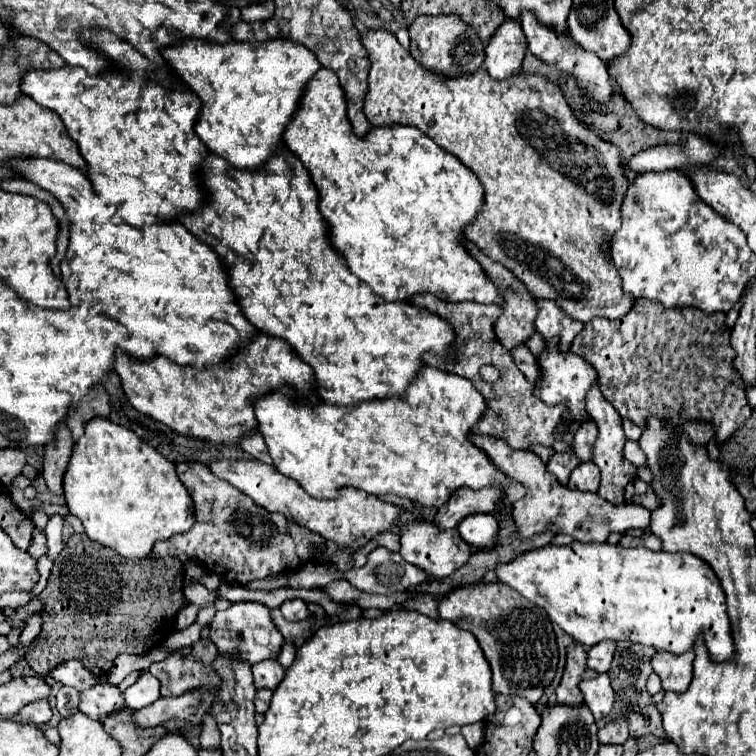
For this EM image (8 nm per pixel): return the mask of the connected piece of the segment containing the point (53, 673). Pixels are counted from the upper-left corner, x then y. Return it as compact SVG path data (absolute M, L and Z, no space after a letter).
M67 660L63 664L57 664L55 668L49 670L49 676L59 684L71 686L77 690L87 690L89 686L103 682L103 678L89 674L89 670L79 660Z

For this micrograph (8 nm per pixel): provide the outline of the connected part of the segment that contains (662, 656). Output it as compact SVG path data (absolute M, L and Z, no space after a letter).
M693 650L679 656L669 652L657 652L653 656L651 666L659 674L665 692L681 692L689 688L693 676L693 658L695 658Z

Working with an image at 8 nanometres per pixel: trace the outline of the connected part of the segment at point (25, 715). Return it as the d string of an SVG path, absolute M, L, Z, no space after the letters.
M37 700L27 704L17 716L21 716L21 720L27 724L45 724L51 718L51 708L47 700Z

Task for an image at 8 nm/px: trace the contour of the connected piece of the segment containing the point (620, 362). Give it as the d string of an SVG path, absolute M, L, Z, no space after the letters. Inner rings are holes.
M637 298L633 310L625 318L607 320L593 318L575 336L571 352L583 356L597 370L603 396L615 406L621 418L633 420L645 428L649 416L659 416L671 426L681 426L689 420L709 422L715 428L717 444L723 444L733 430L739 430L749 420L751 408L745 398L745 386L741 376L733 370L733 348L729 346L729 326L725 326L727 314L705 314L697 308L665 308L659 302Z

